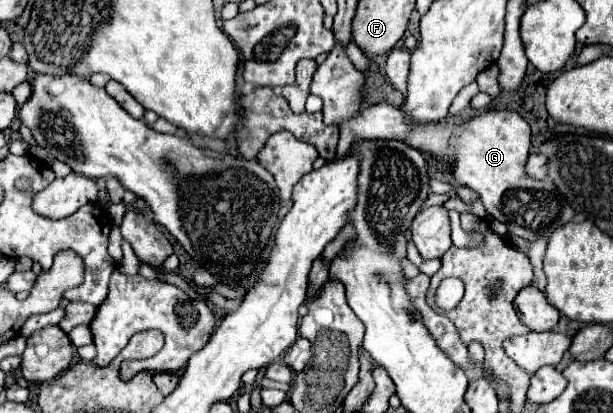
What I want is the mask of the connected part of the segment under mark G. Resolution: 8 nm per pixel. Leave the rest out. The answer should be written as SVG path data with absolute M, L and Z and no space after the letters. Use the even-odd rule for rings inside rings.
M381 101L377 105L365 107L353 121L343 125L337 153L333 161L345 157L353 139L397 139L415 147L419 151L441 157L447 163L447 151L451 153L451 175L457 185L473 189L485 207L485 211L509 225L509 233L523 239L537 239L551 233L553 229L565 225L573 219L573 209L557 197L557 189L549 179L533 181L525 175L525 161L529 151L531 129L527 121L511 109L489 109L481 115L471 117L459 125L441 125L441 123L409 123L401 109ZM545 191L545 193L539 193ZM515 213L515 217L507 217ZM519 215L519 217L517 217Z

